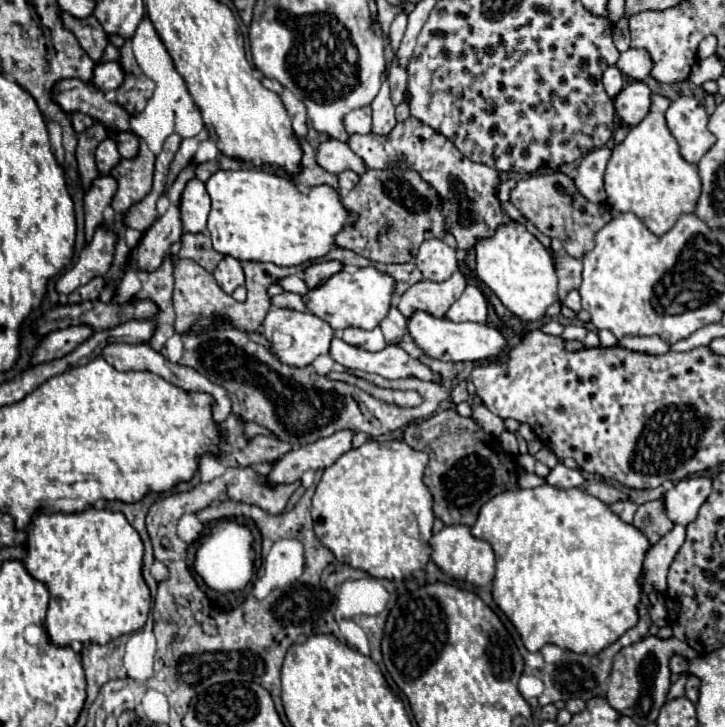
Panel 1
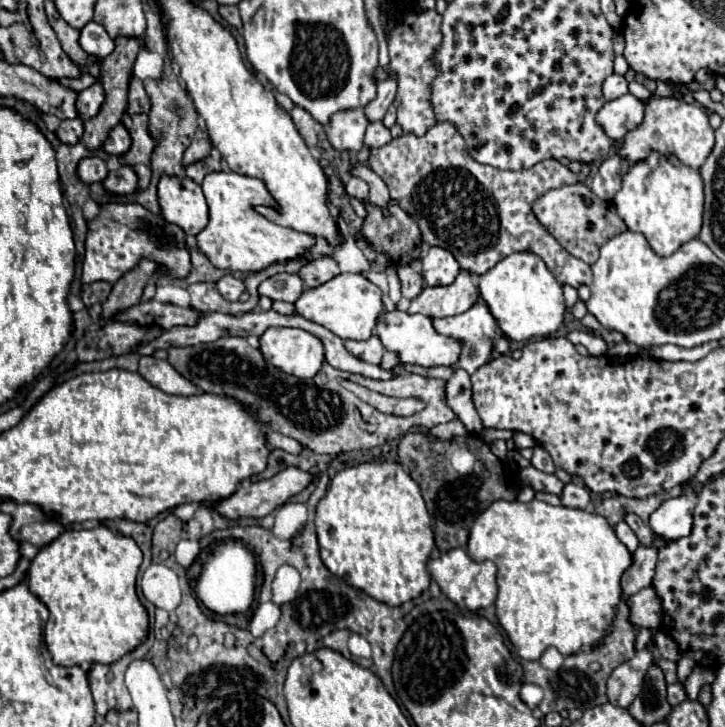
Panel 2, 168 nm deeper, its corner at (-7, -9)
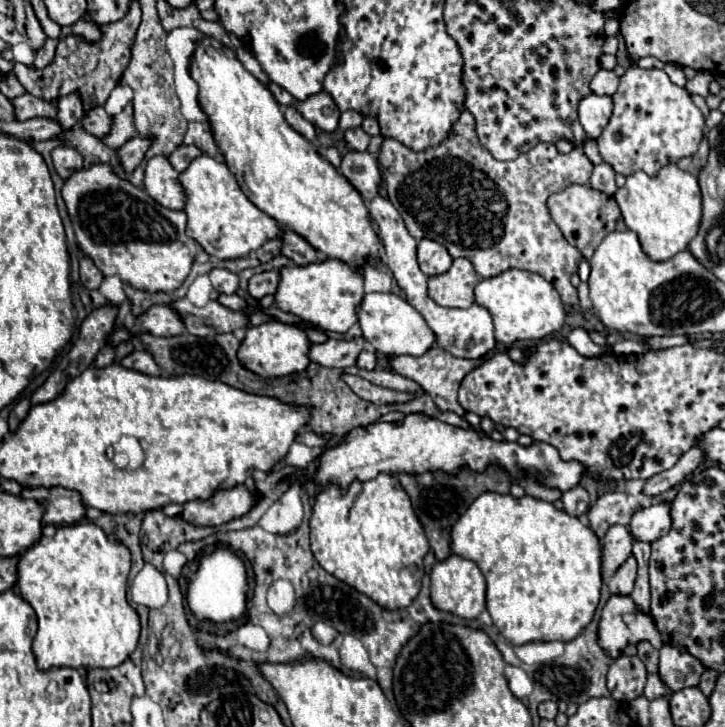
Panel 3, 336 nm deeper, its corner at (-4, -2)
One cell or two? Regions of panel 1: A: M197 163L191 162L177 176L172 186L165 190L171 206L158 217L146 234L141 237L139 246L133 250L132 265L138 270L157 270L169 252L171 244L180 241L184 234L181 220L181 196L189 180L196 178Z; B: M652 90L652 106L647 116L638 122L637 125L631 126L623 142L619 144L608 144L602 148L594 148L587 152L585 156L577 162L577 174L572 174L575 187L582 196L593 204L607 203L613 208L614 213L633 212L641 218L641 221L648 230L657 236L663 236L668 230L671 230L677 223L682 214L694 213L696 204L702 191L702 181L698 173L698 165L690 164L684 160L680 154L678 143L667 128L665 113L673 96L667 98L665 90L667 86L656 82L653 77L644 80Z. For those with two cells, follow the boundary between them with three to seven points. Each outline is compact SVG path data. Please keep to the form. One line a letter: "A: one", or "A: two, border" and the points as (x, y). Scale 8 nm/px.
A: one
B: two, border (611, 144), (610, 157), (603, 174), (606, 202)

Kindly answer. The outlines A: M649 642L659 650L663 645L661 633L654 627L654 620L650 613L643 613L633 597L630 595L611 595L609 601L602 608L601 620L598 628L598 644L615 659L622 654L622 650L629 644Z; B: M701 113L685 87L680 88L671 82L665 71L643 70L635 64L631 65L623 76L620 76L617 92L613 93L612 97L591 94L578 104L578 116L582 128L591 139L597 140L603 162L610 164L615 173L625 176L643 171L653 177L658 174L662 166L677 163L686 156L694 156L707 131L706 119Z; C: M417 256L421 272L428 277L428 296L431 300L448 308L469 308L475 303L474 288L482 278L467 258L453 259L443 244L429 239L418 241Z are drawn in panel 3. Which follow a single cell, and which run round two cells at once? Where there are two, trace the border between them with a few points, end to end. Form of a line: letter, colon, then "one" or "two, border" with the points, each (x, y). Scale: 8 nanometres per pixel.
A: one
B: two, border (612, 97), (612, 113), (596, 139)
C: two, border (454, 259), (445, 271), (428, 277)

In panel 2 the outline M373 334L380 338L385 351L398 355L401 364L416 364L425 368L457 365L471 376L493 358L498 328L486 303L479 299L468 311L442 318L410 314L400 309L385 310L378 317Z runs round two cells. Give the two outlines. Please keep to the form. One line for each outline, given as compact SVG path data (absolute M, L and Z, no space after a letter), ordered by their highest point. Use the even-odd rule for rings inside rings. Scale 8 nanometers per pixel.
M479 299L468 311L452 315L450 317L431 318L432 326L439 335L456 340L460 343L460 358L457 366L464 369L469 376L473 375L478 368L485 365L494 356L494 343L498 338L498 328L494 316L490 313L486 303Z
M394 309L383 311L376 321L373 334L380 338L385 351L398 355L400 363L416 364L425 368L436 366L455 366L460 358L460 343L452 338L439 335L432 326L431 317L419 313L410 314L407 311Z

